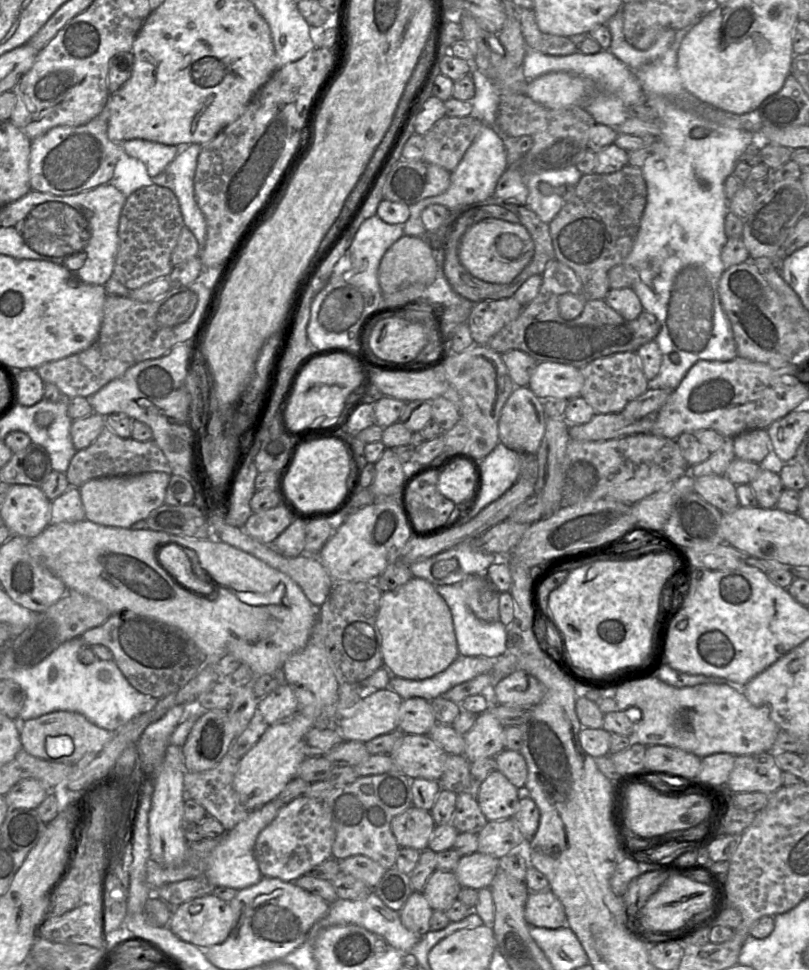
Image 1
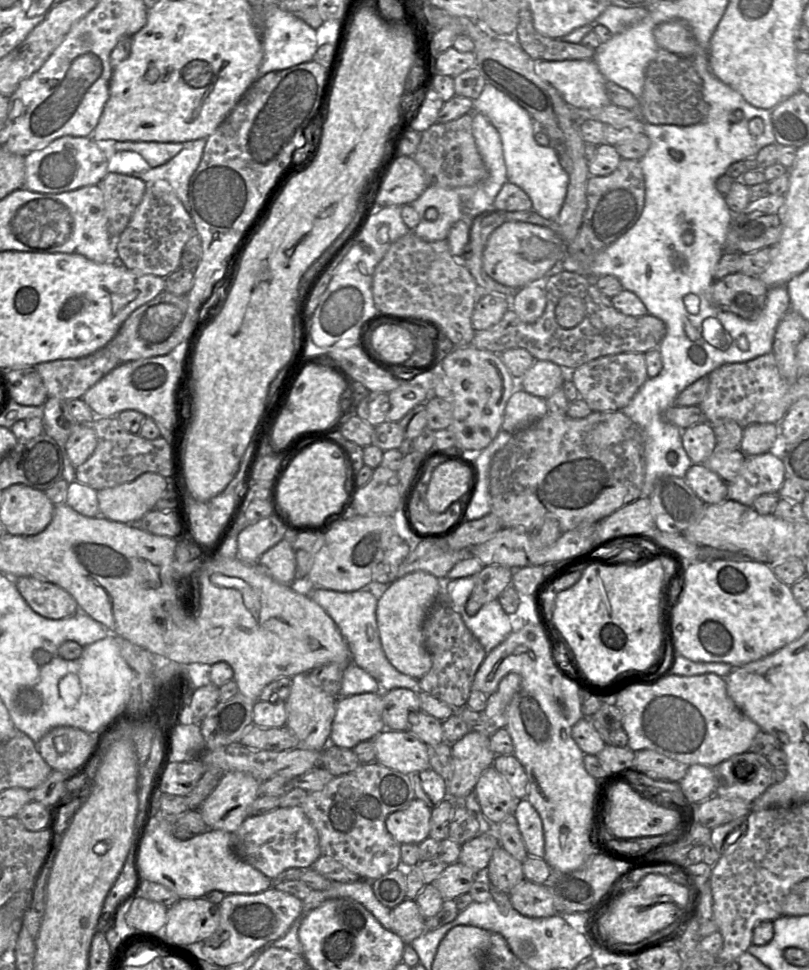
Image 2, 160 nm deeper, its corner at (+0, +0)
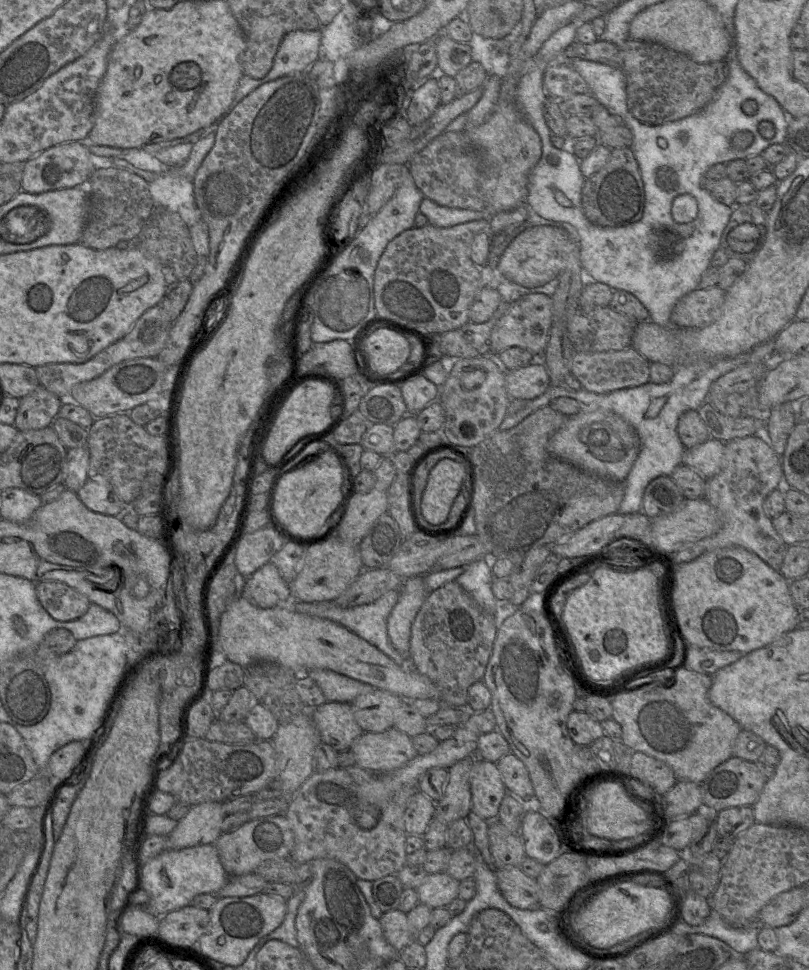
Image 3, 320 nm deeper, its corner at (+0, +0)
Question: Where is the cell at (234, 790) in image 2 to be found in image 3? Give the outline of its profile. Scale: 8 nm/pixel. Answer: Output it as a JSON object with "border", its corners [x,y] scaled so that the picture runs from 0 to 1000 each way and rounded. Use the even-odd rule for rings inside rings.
{"border":[[[252,827],[237,831],[206,862],[210,876],[266,870],[273,862],[273,849],[279,842],[274,827]]]}

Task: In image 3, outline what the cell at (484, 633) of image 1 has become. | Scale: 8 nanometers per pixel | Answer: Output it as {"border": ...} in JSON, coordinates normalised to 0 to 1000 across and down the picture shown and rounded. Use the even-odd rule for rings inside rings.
{"border":[[[602,571],[576,584],[574,590],[562,599],[612,638],[613,615],[608,610],[609,591],[607,576]]]}

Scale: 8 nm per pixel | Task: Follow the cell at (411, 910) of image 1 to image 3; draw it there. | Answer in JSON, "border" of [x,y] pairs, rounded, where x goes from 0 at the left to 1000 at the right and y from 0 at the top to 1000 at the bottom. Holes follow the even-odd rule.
{"border":[[[493,937],[475,941],[468,951],[475,966],[492,981],[514,969],[515,963],[504,952],[503,941]]]}

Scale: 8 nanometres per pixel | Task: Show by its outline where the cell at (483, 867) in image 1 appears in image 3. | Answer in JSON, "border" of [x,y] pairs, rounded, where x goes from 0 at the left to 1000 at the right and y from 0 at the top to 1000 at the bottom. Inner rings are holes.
{"border":[[[551,898],[529,901],[514,916],[518,930],[534,937],[553,935],[566,925],[567,911],[569,908],[556,903]]]}

